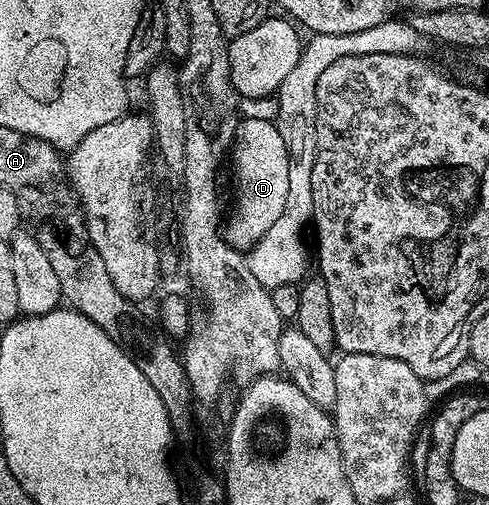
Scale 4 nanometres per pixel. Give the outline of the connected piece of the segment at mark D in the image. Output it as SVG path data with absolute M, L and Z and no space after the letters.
M242 117L234 132L232 146L232 161L234 157L234 185L238 190L234 193L234 214L227 216L224 221L224 236L232 248L239 251L249 250L255 245L284 215L284 203L287 202L288 190L288 161L289 151L284 147L283 136L277 131L275 122L268 119L250 119Z

